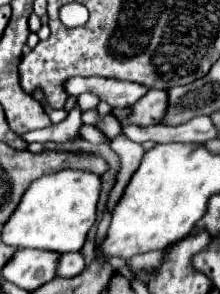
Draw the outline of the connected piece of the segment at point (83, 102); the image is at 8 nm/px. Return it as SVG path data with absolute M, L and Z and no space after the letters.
M83 93L77 97L77 104L80 107L81 111L93 109L98 105L99 102L100 99L91 93Z

